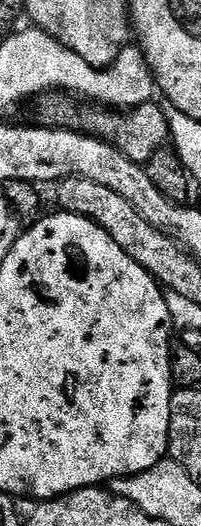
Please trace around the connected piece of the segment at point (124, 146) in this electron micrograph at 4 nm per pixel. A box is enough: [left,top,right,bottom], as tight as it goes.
[39,90,170,166]

